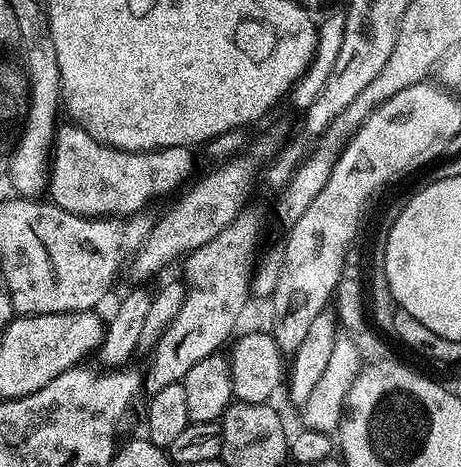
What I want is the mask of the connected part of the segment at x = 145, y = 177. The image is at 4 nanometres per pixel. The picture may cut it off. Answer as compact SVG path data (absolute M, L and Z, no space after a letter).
M60 125L55 131L46 189L50 201L65 208L65 212L86 218L138 214L146 211L154 198L162 194L174 195L188 181L186 178L195 166L190 146L170 146L160 150L118 150L93 140L89 132L77 125L66 125Z

